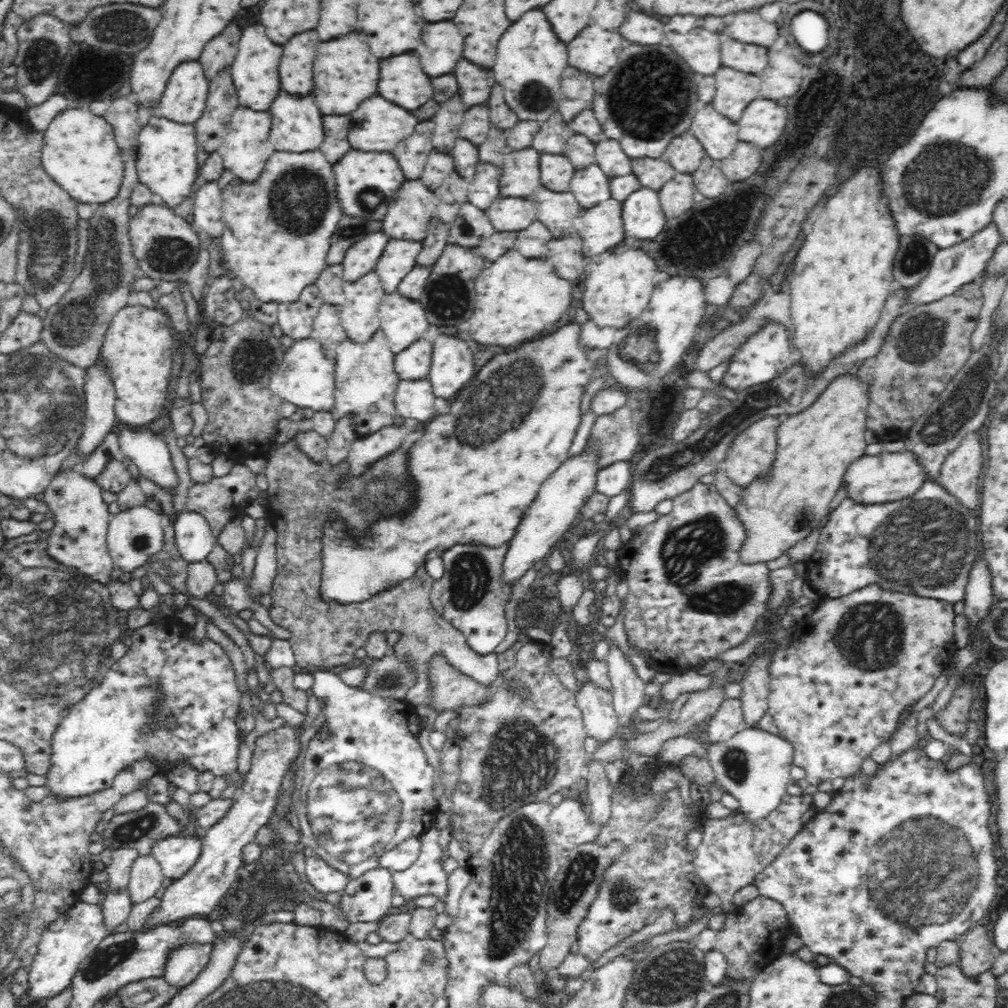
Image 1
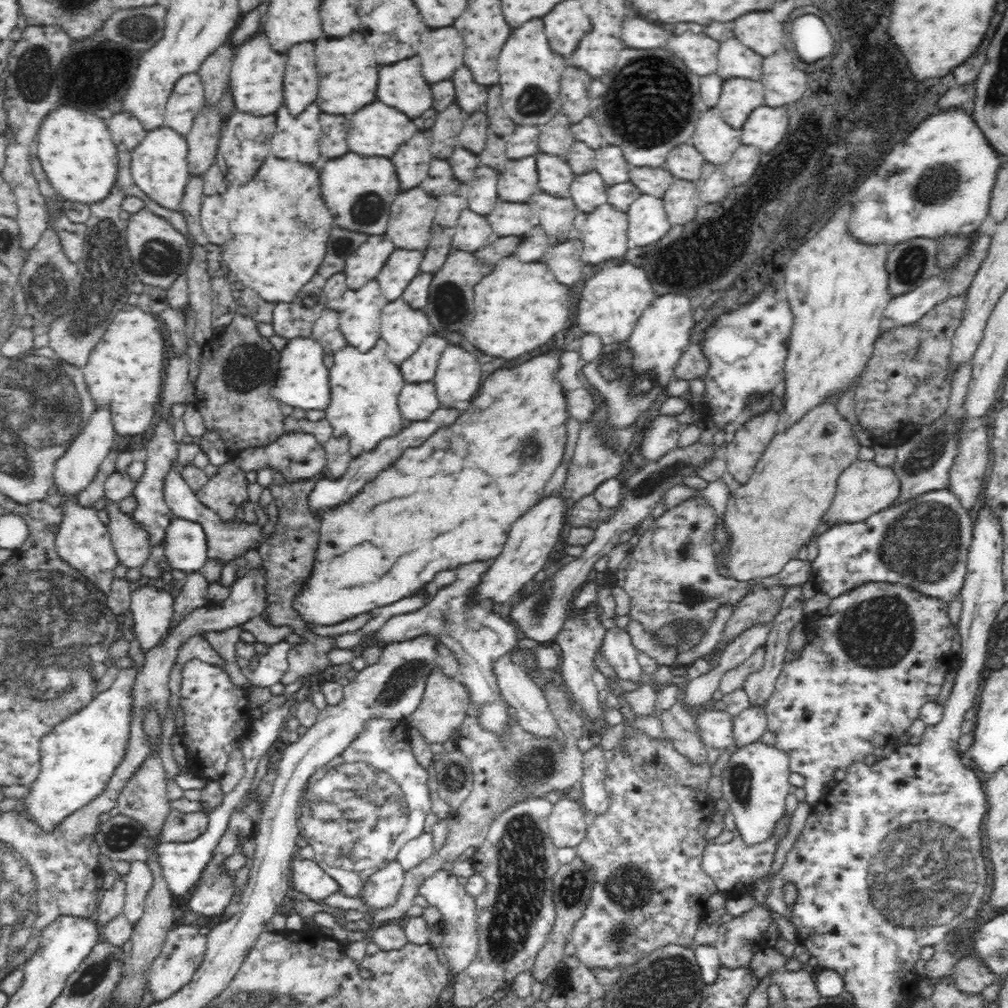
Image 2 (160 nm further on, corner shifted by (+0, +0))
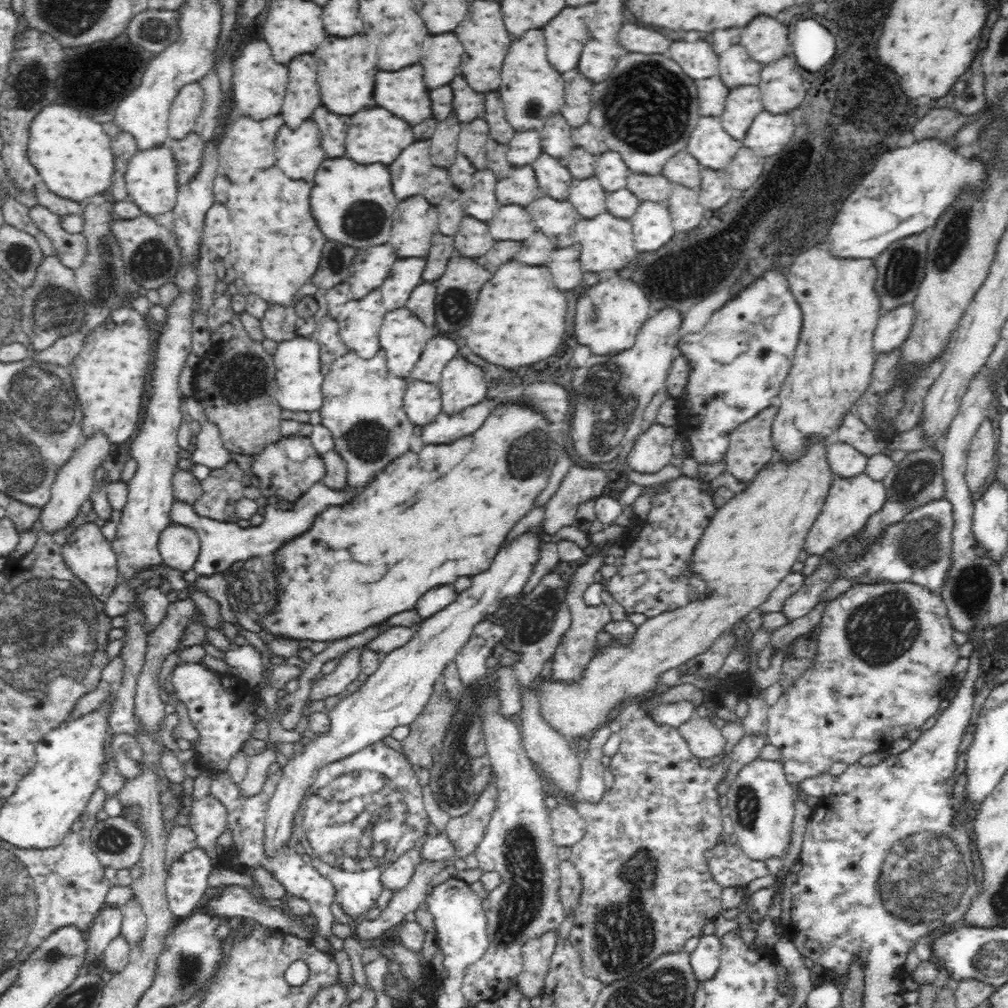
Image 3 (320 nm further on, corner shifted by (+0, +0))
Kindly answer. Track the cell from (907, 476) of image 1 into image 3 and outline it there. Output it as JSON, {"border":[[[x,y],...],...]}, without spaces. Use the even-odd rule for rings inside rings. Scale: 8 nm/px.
{"border":[[[865,472],[855,477],[834,478],[823,509],[813,522],[802,550],[806,551],[808,556],[820,557],[833,552],[834,548],[838,548],[850,536],[854,536],[862,529],[866,520],[876,514],[884,506],[884,502],[886,502],[884,483],[874,481]]]}

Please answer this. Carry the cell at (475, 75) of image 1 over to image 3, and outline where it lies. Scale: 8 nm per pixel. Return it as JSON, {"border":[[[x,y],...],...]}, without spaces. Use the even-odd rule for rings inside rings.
{"border":[[[462,76],[452,80],[453,113],[462,125],[485,115],[485,94],[475,92]]]}

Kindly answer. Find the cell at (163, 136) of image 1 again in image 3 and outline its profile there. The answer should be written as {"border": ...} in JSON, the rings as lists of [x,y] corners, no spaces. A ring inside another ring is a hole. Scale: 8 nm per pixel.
{"border":[[[168,144],[159,145],[146,152],[137,152],[128,162],[126,170],[126,191],[130,201],[143,215],[152,218],[172,211],[177,201],[177,162]]]}

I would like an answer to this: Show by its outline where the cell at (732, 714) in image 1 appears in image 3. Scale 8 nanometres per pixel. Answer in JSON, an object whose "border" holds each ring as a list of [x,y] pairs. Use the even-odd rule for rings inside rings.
{"border":[[[694,716],[676,728],[686,739],[688,748],[700,760],[711,759],[721,754],[726,744],[719,727],[709,719]]]}

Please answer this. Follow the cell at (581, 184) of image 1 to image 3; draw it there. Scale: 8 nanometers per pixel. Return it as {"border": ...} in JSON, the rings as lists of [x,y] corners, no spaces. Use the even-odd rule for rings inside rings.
{"border":[[[598,178],[572,179],[566,200],[570,201],[583,219],[592,219],[607,213],[606,192]]]}

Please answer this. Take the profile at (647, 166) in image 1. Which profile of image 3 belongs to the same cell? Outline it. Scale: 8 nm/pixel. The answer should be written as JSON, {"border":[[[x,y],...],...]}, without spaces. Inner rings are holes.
{"border":[[[638,173],[630,174],[627,178],[627,189],[641,201],[664,202],[670,198],[676,185],[664,175],[648,176]]]}

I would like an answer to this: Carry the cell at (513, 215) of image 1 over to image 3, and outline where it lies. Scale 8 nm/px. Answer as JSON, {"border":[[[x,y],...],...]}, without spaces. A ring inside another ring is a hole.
{"border":[[[501,205],[492,220],[488,220],[489,233],[496,241],[526,240],[538,232],[530,214],[520,206]]]}

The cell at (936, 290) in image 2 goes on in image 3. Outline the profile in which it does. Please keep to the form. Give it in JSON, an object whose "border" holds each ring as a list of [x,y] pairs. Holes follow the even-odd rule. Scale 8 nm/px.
{"border":[[[911,303],[882,314],[873,334],[874,353],[877,355],[898,348],[898,345],[908,338],[914,316],[914,307]]]}

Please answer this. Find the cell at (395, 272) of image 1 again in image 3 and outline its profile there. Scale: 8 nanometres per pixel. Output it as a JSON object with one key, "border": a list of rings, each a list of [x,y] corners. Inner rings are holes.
{"border":[[[422,257],[399,258],[391,266],[380,292],[387,312],[406,307],[413,290],[423,282],[426,261]]]}

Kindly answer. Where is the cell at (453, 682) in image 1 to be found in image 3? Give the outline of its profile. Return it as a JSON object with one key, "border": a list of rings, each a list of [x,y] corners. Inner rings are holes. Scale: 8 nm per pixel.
{"border":[[[441,678],[434,683],[434,690],[426,707],[416,717],[416,720],[409,724],[407,737],[400,741],[402,755],[406,756],[414,770],[417,768],[428,769],[433,765],[432,747],[439,745],[444,739],[446,730],[448,730],[450,723],[452,723],[452,714],[454,714],[455,708],[458,708],[457,701],[454,703],[450,702],[448,696],[444,680]]]}

